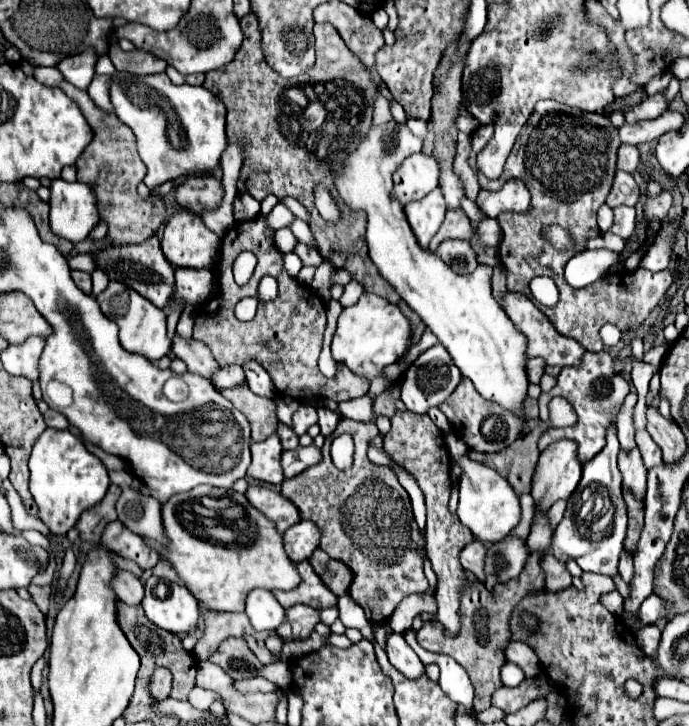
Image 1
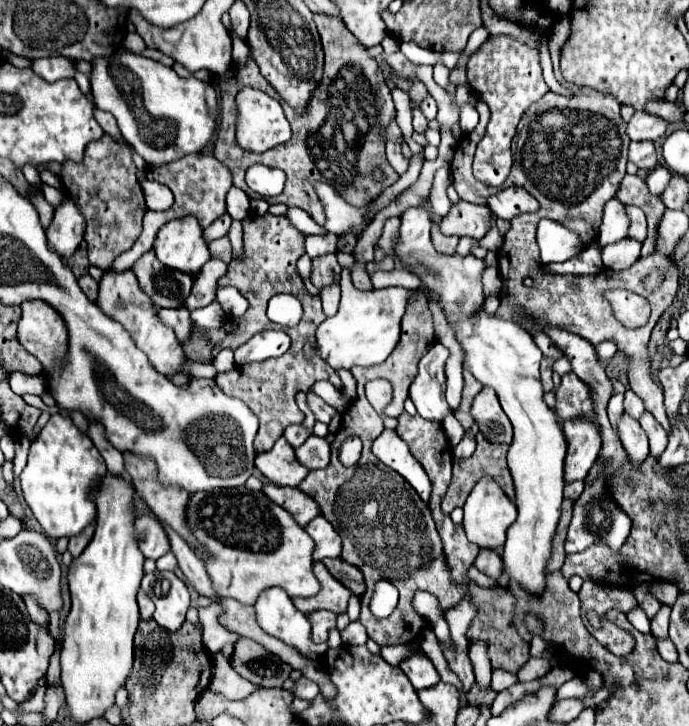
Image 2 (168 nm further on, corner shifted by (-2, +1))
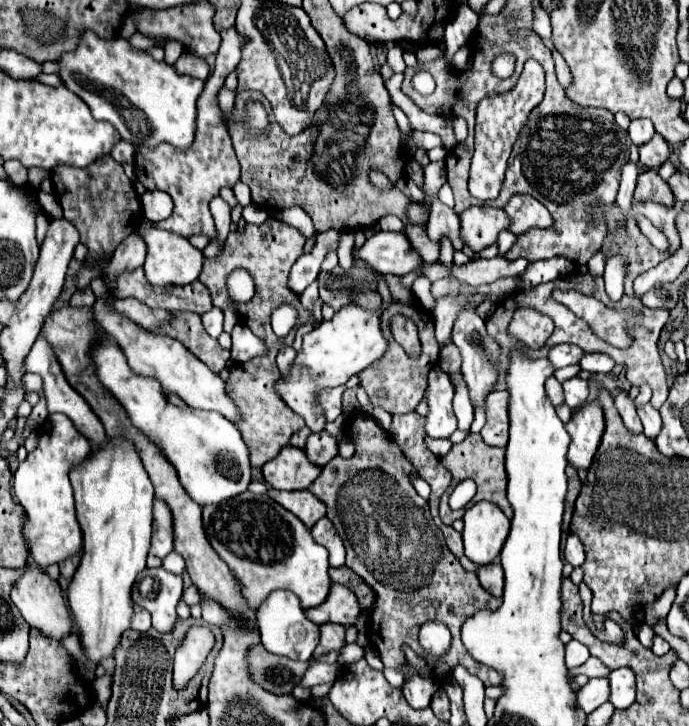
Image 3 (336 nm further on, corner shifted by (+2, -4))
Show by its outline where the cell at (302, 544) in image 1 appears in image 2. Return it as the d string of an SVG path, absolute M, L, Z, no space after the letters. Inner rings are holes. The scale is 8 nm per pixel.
M316 516L310 524L304 526L304 530L314 540L314 552L312 552L314 560L340 556L340 548L342 548L340 536L336 534L336 530L332 528L332 524L326 518Z

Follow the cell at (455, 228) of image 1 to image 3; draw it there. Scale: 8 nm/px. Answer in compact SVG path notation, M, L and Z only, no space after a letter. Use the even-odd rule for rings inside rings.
M488 205L470 207L460 215L462 239L474 251L482 251L498 241L500 231L510 227L510 217L502 209L494 209Z

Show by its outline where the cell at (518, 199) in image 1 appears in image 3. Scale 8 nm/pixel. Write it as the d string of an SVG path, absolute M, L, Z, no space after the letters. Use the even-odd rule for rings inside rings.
M514 195L504 207L508 217L512 219L510 231L514 235L522 235L530 229L548 229L552 227L550 211L540 205L532 195Z

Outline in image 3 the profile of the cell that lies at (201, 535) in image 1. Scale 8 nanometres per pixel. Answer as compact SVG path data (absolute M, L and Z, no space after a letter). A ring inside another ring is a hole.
M246 491L236 499L204 507L204 529L214 551L226 561L232 575L238 579L242 595L252 609L258 609L276 589L296 593L304 609L318 607L328 597L332 585L328 575L328 549L314 541L310 529L294 513L268 495ZM250 557L260 557L260 561Z

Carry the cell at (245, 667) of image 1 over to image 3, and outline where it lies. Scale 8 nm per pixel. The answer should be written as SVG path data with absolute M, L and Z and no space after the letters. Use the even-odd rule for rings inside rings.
M262 643L252 647L248 665L252 671L252 681L276 695L292 693L292 689L302 681L306 669L310 667L310 663L272 655L262 647Z

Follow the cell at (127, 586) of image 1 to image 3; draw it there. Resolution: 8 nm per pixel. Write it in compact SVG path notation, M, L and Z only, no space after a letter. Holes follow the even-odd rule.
M134 607L134 615L132 615L132 627L130 627L130 629L140 631L140 633L148 631L148 629L150 629L150 615L148 615L148 611L144 611L142 607Z

